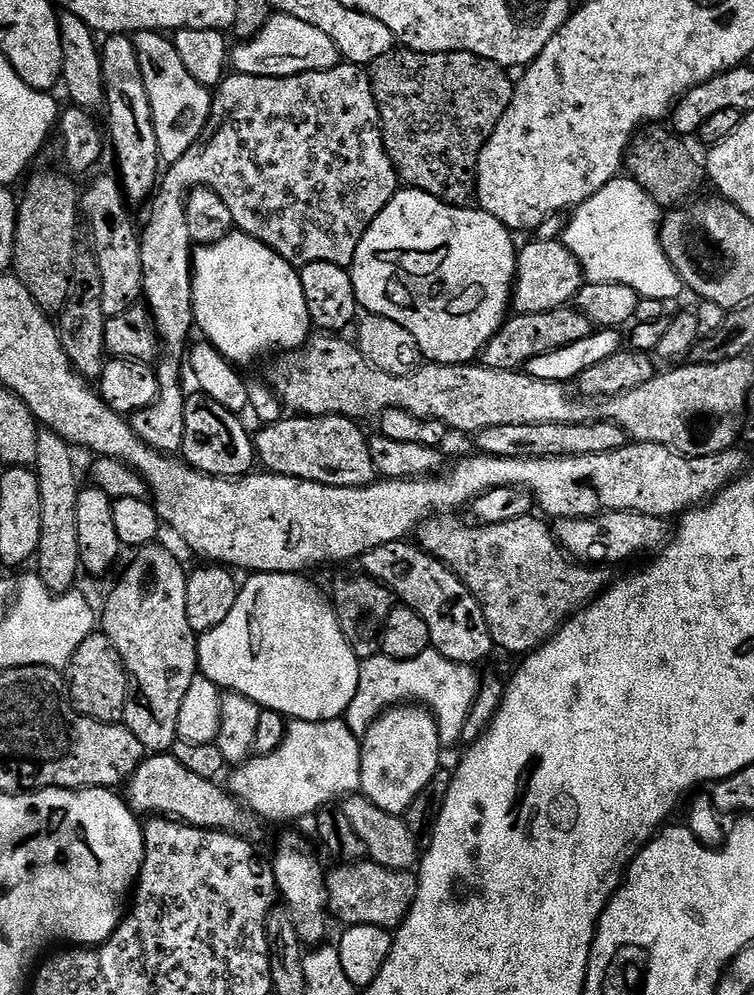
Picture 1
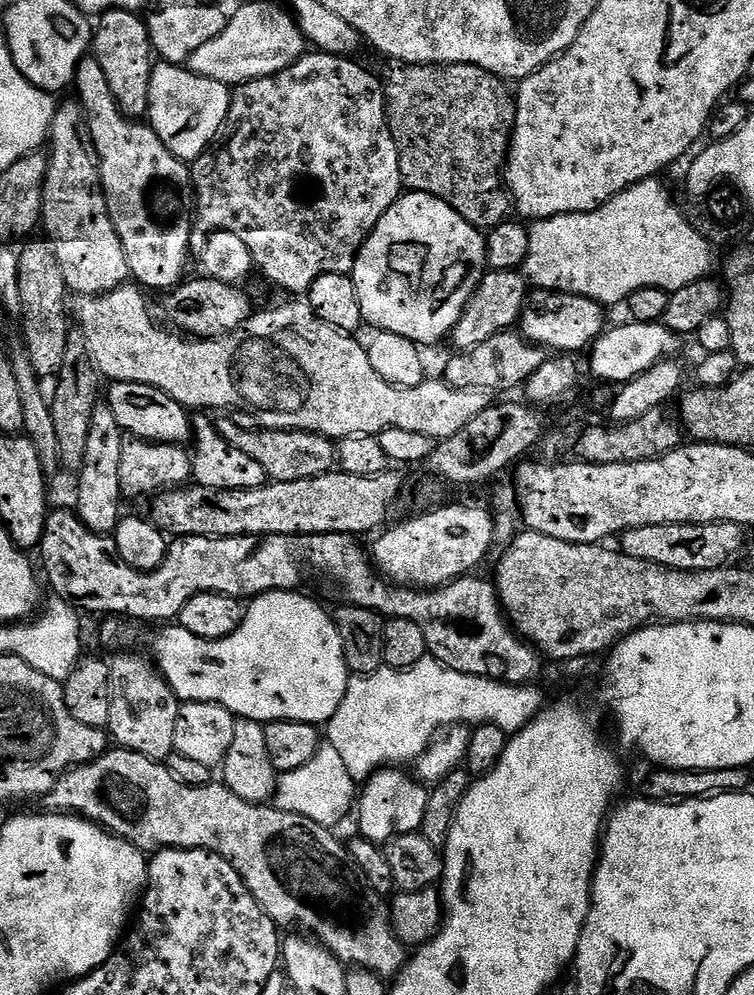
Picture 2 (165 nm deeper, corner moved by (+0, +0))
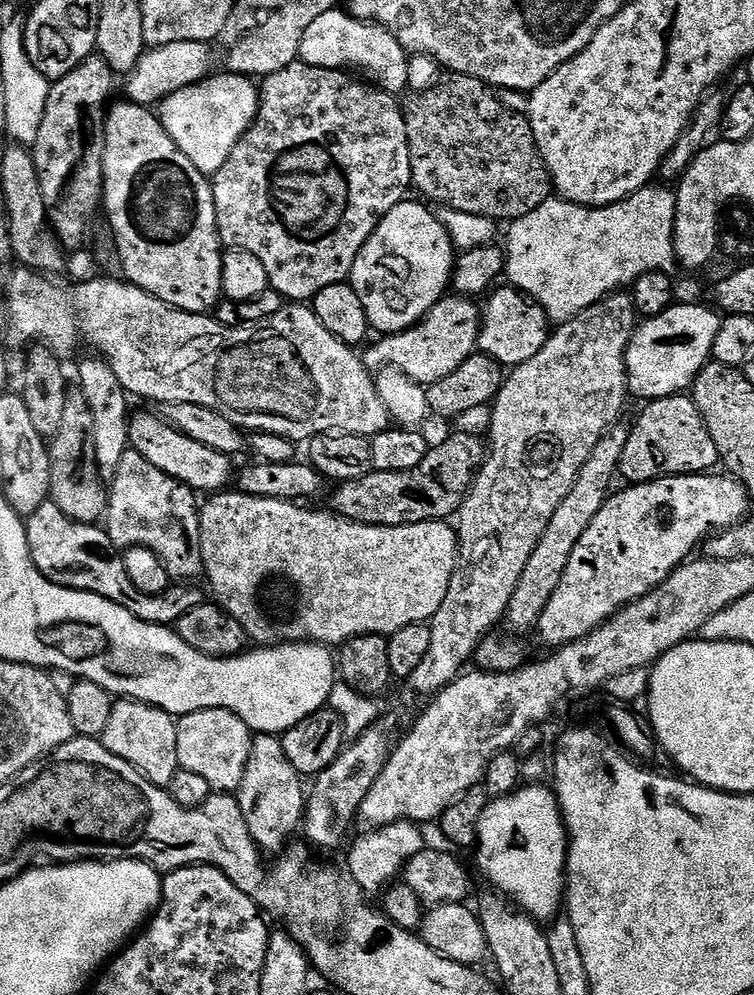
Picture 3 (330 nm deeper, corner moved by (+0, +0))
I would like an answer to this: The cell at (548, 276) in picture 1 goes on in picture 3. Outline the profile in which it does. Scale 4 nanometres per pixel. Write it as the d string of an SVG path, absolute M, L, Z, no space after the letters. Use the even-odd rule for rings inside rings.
M445 295L413 328L381 335L380 341L368 353L363 353L364 365L369 370L397 368L402 374L414 378L414 382L425 386L433 384L446 378L446 374L454 374L454 370L477 351L481 319L482 308L475 299Z

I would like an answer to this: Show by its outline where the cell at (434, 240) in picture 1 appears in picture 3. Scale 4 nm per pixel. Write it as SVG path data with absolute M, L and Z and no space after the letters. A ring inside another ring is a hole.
M412 198L405 199L403 204L394 206L386 218L374 230L374 234L362 246L358 258L352 267L350 283L353 290L362 298L362 306L366 306L366 318L377 333L391 334L404 332L413 328L419 320L443 300L452 282L452 269L456 266L457 253L448 232L444 229L439 215L427 203L415 204Z

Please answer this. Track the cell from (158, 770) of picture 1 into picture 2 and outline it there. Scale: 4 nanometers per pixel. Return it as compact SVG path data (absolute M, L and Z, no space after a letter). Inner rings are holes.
M119 746L104 752L89 764L80 764L65 772L48 793L46 803L57 813L75 814L99 824L112 835L121 836L148 854L155 854L162 848L206 848L226 858L234 870L238 870L258 906L262 906L277 928L303 930L329 948L345 966L359 966L382 977L395 978L410 959L409 949L394 934L392 913L385 897L379 896L368 885L360 867L352 860L345 841L340 841L333 829L324 828L302 814L288 813L268 804L251 804L238 798L238 794L220 782L204 788L186 786L172 777L167 763Z

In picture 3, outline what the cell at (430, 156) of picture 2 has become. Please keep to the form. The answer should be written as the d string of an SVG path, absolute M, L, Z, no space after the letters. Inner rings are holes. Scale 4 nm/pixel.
M455 74L447 77L449 80L441 79L439 82L426 89L425 92L415 93L409 104L403 105L404 121L406 122L406 138L410 146L410 170L412 171L412 188L420 191L425 201L431 202L433 205L440 204L441 209L449 208L455 212L462 214L472 214L481 216L493 222L511 222L518 218L526 218L526 214L530 214L530 210L538 210L538 206L542 206L542 202L546 202L553 195L552 179L548 173L548 167L544 159L540 157L538 146L534 142L534 134L530 130L530 122L528 116L522 112L510 110L500 101L499 95L488 85L484 84L478 78L470 78L469 76L457 76Z

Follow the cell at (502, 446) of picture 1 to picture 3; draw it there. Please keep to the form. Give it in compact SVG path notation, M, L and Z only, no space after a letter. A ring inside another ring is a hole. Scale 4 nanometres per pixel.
M681 394L670 398L658 398L647 401L643 405L644 413L628 430L626 450L622 450L619 475L628 479L629 485L645 484L651 480L661 480L667 476L698 476L713 471L712 467L720 464L718 446L714 446L714 438L710 438L710 430L706 430L706 422L702 414L698 414L698 406L691 395Z

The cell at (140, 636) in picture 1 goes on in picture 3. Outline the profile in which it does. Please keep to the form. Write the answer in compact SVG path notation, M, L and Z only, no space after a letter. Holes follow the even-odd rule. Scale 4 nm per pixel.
M117 699L110 710L110 722L106 725L102 737L102 743L110 754L118 754L122 762L130 762L148 781L159 788L167 788L170 778L180 769L178 762L178 734L176 733L176 720L168 712L161 708L155 708L152 704L143 704L137 700Z

